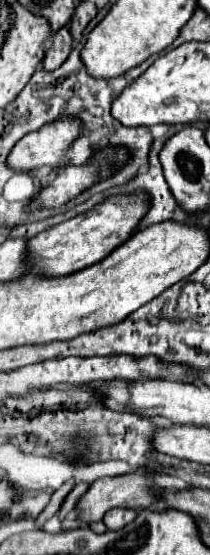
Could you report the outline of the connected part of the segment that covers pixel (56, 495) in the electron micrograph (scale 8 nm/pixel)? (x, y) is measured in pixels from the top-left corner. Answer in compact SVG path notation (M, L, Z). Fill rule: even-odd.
M71 478L53 493L49 504L45 507L43 512L36 518L36 526L38 529L42 529L44 523L60 509L63 501L73 489L74 485L75 481L73 478Z

